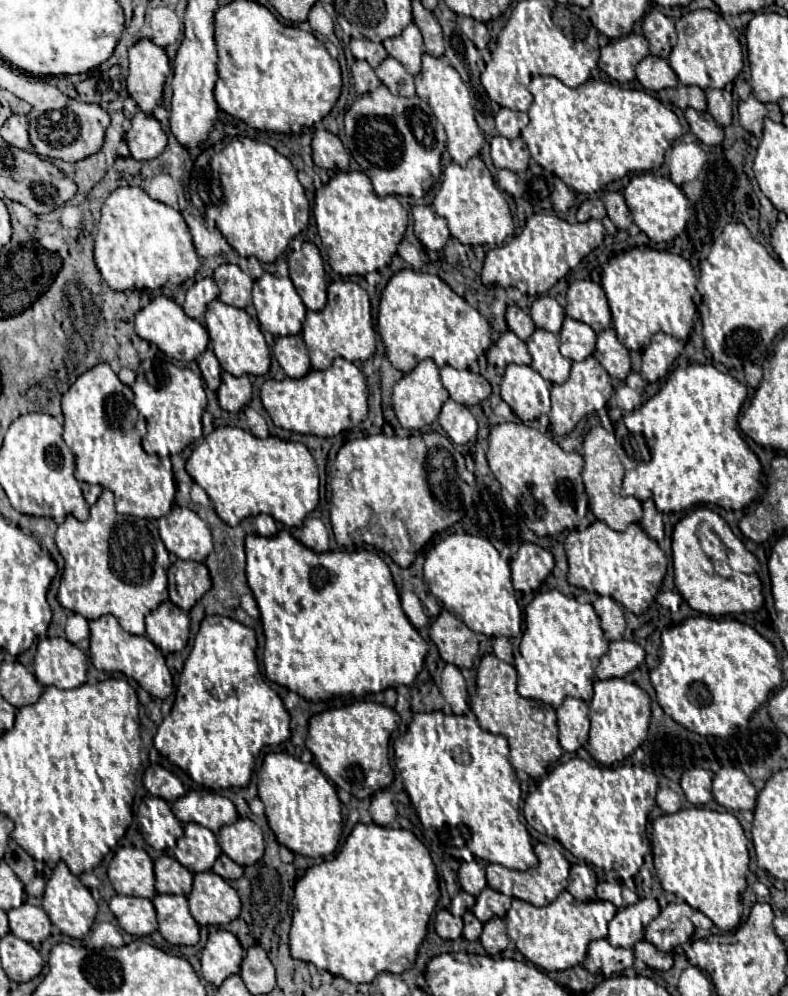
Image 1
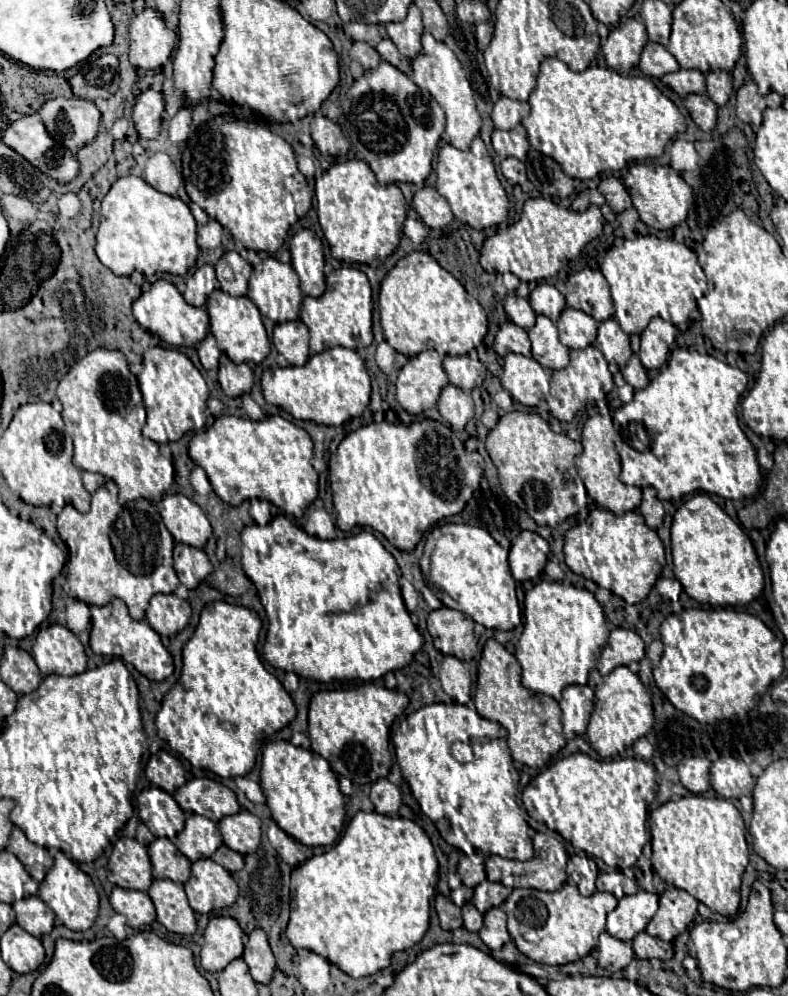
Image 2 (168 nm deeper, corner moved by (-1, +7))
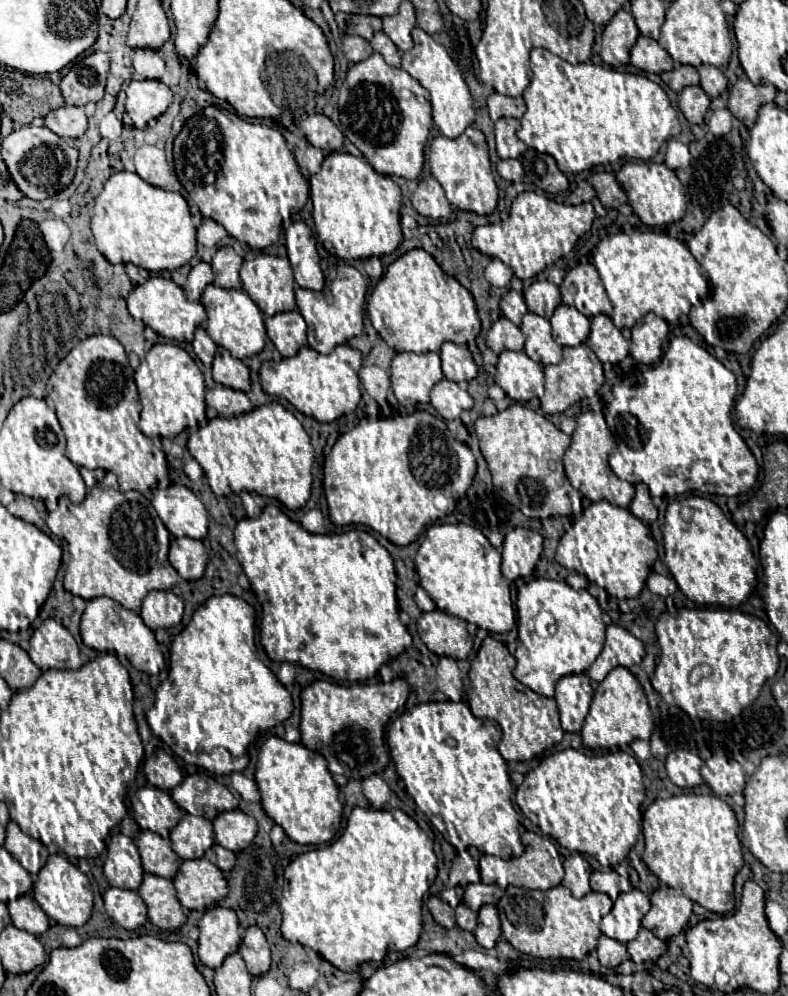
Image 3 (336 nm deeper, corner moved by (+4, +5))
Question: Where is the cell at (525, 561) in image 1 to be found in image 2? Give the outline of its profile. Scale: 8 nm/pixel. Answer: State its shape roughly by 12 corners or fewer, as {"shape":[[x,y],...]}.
{"shape":[[522,531],[510,547],[516,581],[538,579],[548,543]]}

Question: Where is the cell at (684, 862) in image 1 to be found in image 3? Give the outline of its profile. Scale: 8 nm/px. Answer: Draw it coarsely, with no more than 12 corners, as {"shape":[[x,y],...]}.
{"shape":[[715,795],[655,799],[645,865],[713,913],[744,865]]}

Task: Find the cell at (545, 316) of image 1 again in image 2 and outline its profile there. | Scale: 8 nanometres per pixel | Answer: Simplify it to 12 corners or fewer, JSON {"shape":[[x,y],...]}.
{"shape":[[540,283],[530,293],[536,315],[556,321],[566,299],[554,285]]}

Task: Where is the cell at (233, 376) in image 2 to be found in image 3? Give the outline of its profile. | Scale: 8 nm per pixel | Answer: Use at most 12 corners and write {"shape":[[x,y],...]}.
{"shape":[[219,347],[213,379],[249,391],[249,367]]}

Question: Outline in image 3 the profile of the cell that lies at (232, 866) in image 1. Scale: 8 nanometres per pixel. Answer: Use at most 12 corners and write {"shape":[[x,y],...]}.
{"shape":[[213,845],[205,859],[221,871],[231,871],[235,853]]}

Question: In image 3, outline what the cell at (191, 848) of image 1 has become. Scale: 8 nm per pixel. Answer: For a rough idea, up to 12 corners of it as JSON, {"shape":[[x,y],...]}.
{"shape":[[189,813],[173,827],[171,849],[199,859],[213,845],[213,825]]}

